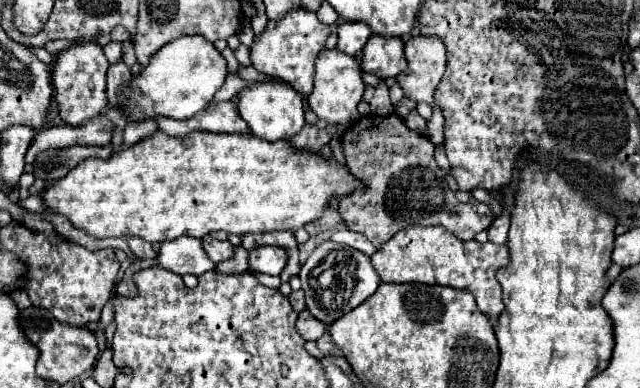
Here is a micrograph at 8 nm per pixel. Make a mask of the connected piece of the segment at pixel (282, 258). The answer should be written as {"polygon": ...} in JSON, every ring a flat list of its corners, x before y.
{"polygon":[[261,246,249,252,251,272,263,272,269,276,279,276,287,264,287,250,281,246]]}

